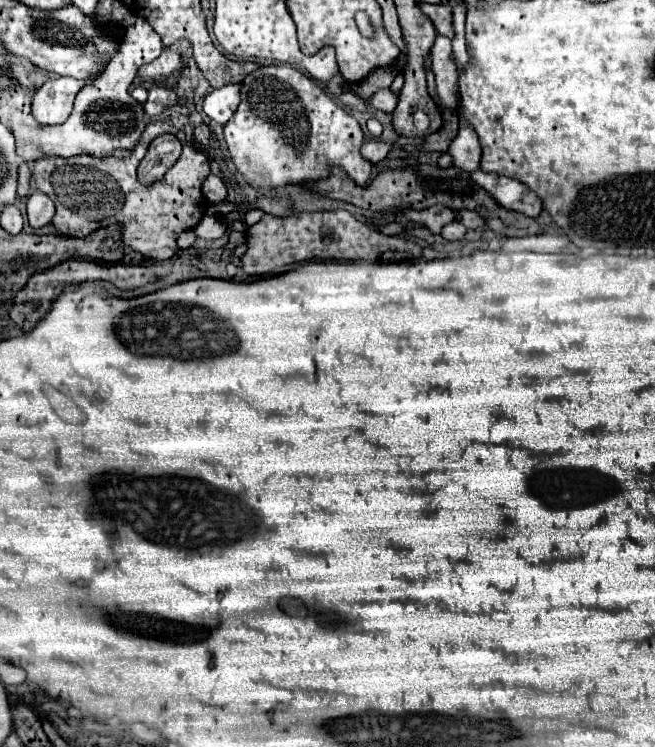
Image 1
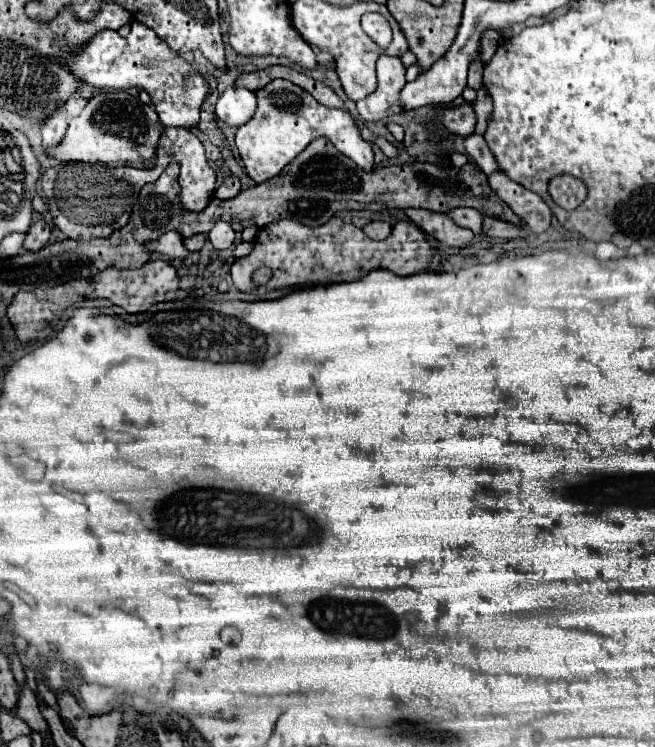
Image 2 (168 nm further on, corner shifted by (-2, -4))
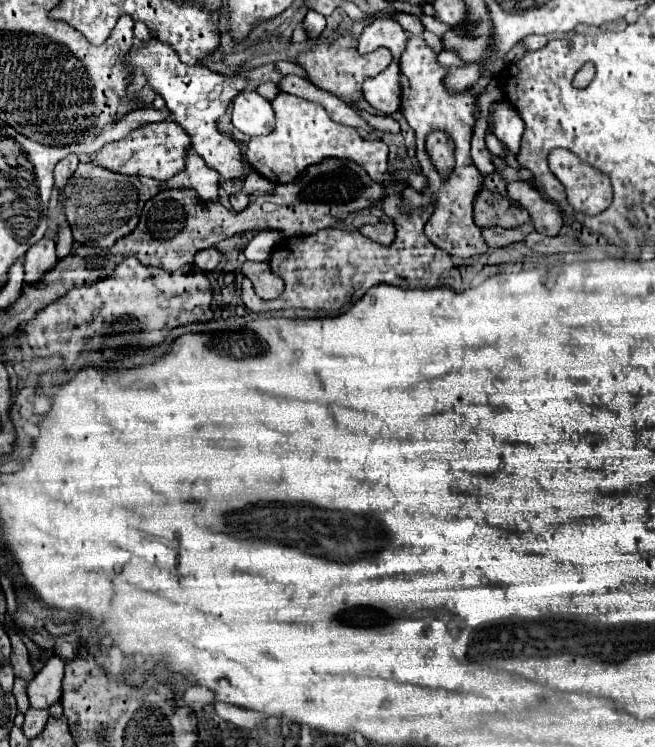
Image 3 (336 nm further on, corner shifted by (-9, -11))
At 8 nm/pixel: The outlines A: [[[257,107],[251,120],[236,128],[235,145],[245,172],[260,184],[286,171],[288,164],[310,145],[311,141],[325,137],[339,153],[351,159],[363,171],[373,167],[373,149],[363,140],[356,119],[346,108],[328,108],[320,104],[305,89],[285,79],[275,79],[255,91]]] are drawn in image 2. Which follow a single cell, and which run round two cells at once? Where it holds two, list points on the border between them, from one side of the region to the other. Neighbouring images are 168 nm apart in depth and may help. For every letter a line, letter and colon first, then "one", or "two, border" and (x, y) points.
A: one

